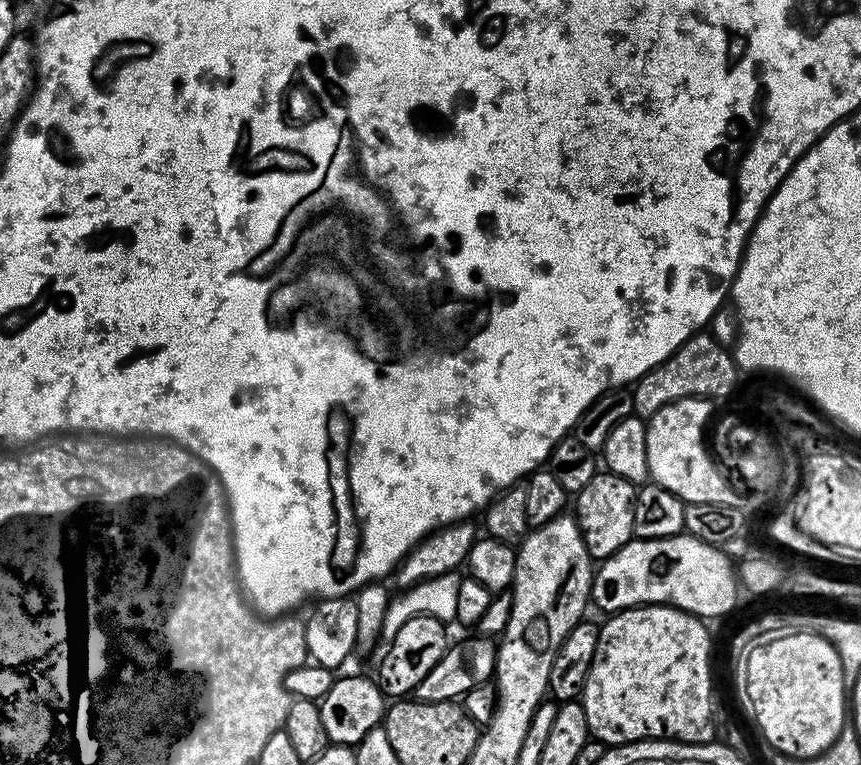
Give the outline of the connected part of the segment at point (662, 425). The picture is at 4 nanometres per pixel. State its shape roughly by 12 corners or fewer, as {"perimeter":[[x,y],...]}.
{"perimeter":[[708,398],[647,421],[648,471],[685,504],[721,503]]}

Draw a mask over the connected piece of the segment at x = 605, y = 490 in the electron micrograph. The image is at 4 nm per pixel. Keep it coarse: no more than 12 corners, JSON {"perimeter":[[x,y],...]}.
{"perimeter":[[601,471],[575,493],[588,555],[603,562],[634,536],[638,492]]}

